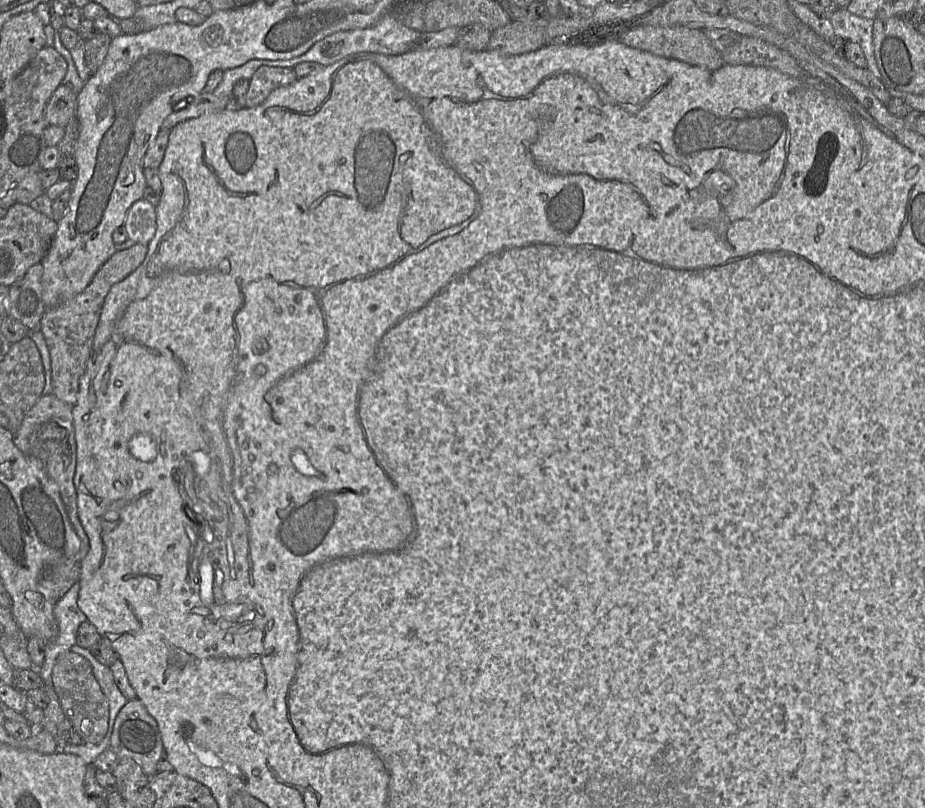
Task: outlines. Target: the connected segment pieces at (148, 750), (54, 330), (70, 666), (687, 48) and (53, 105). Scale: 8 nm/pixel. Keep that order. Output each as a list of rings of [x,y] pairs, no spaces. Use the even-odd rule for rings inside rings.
[[[138,698],[129,700],[117,714],[108,748],[110,748],[119,759],[133,759],[148,777],[158,772],[157,763],[164,753],[161,735],[156,720],[148,713]]]
[[[135,244],[116,251],[97,271],[87,288],[80,294],[49,307],[42,315],[39,329],[50,351],[52,393],[63,402],[74,406],[78,400],[80,378],[85,372],[91,354],[95,331],[104,300],[111,287],[125,279],[144,261],[148,244]]]
[[[72,650],[60,654],[53,667],[52,684],[64,716],[78,735],[85,743],[100,743],[108,731],[109,704],[88,660]]]
[[[632,25],[631,29],[620,35],[617,40],[626,46],[647,51],[656,56],[678,60],[710,71],[724,65],[721,52],[712,45],[701,29],[685,26]]]
[[[61,83],[45,107],[45,119],[48,125],[65,127],[76,117],[77,106],[78,94]]]

